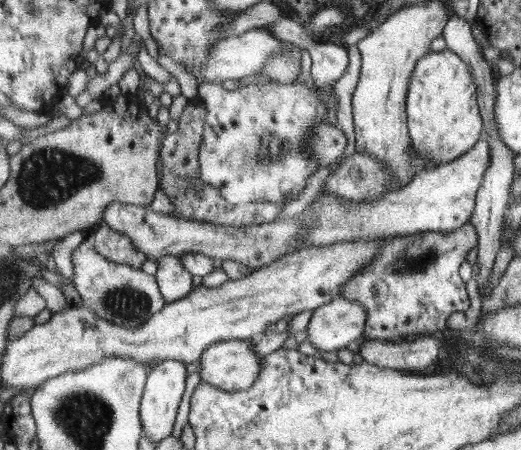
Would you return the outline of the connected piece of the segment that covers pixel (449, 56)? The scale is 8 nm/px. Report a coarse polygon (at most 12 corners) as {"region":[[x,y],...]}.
{"region":[[427,53],[407,93],[410,146],[442,165],[479,141],[471,68]]}

